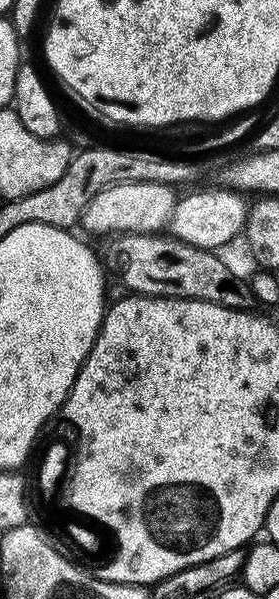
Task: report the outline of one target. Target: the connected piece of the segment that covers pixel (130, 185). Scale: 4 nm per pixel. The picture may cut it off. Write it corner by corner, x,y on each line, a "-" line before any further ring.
126,182
113,184
93,200
89,200
83,209
81,226
91,234
157,234
170,223
171,213
175,211
177,194
166,182

